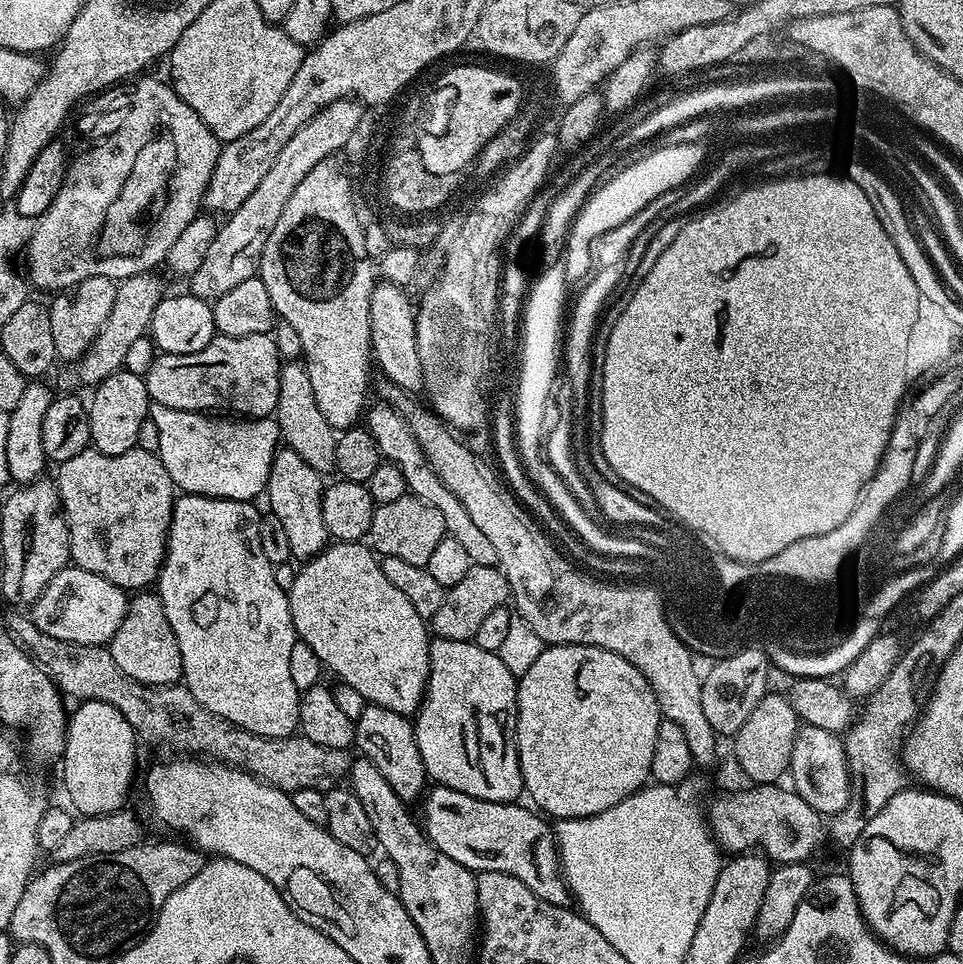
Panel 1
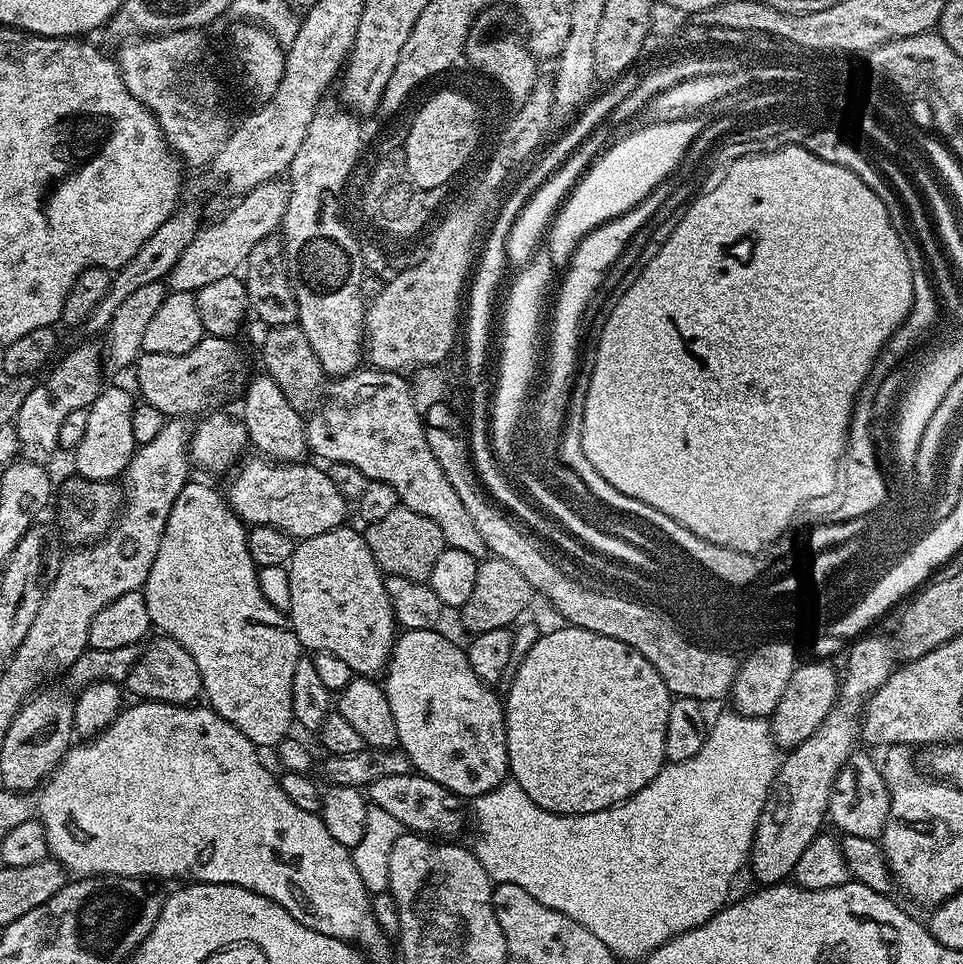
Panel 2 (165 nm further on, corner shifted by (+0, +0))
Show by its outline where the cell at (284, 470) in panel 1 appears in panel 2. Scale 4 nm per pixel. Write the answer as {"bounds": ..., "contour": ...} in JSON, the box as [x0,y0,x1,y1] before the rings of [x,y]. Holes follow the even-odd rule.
{"bounds":[242,374,309,464],"contour":[[[267,374],[259,375],[247,381],[242,393],[242,419],[244,428],[248,431],[248,443],[253,449],[256,447],[260,451],[257,453],[277,464],[299,464],[309,455],[305,417],[300,417],[301,413],[280,393],[274,378]]]}

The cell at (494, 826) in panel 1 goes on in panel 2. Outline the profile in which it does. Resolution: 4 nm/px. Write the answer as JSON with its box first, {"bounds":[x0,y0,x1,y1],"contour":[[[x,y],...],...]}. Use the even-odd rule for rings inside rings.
{"bounds":[366,772,464,838],"contour":[[[407,772],[390,774],[390,778],[378,778],[369,784],[366,795],[371,804],[386,810],[393,818],[398,818],[401,829],[412,834],[423,834],[429,838],[456,838],[464,828],[464,808],[461,797],[447,792],[438,782],[430,778]]]}

